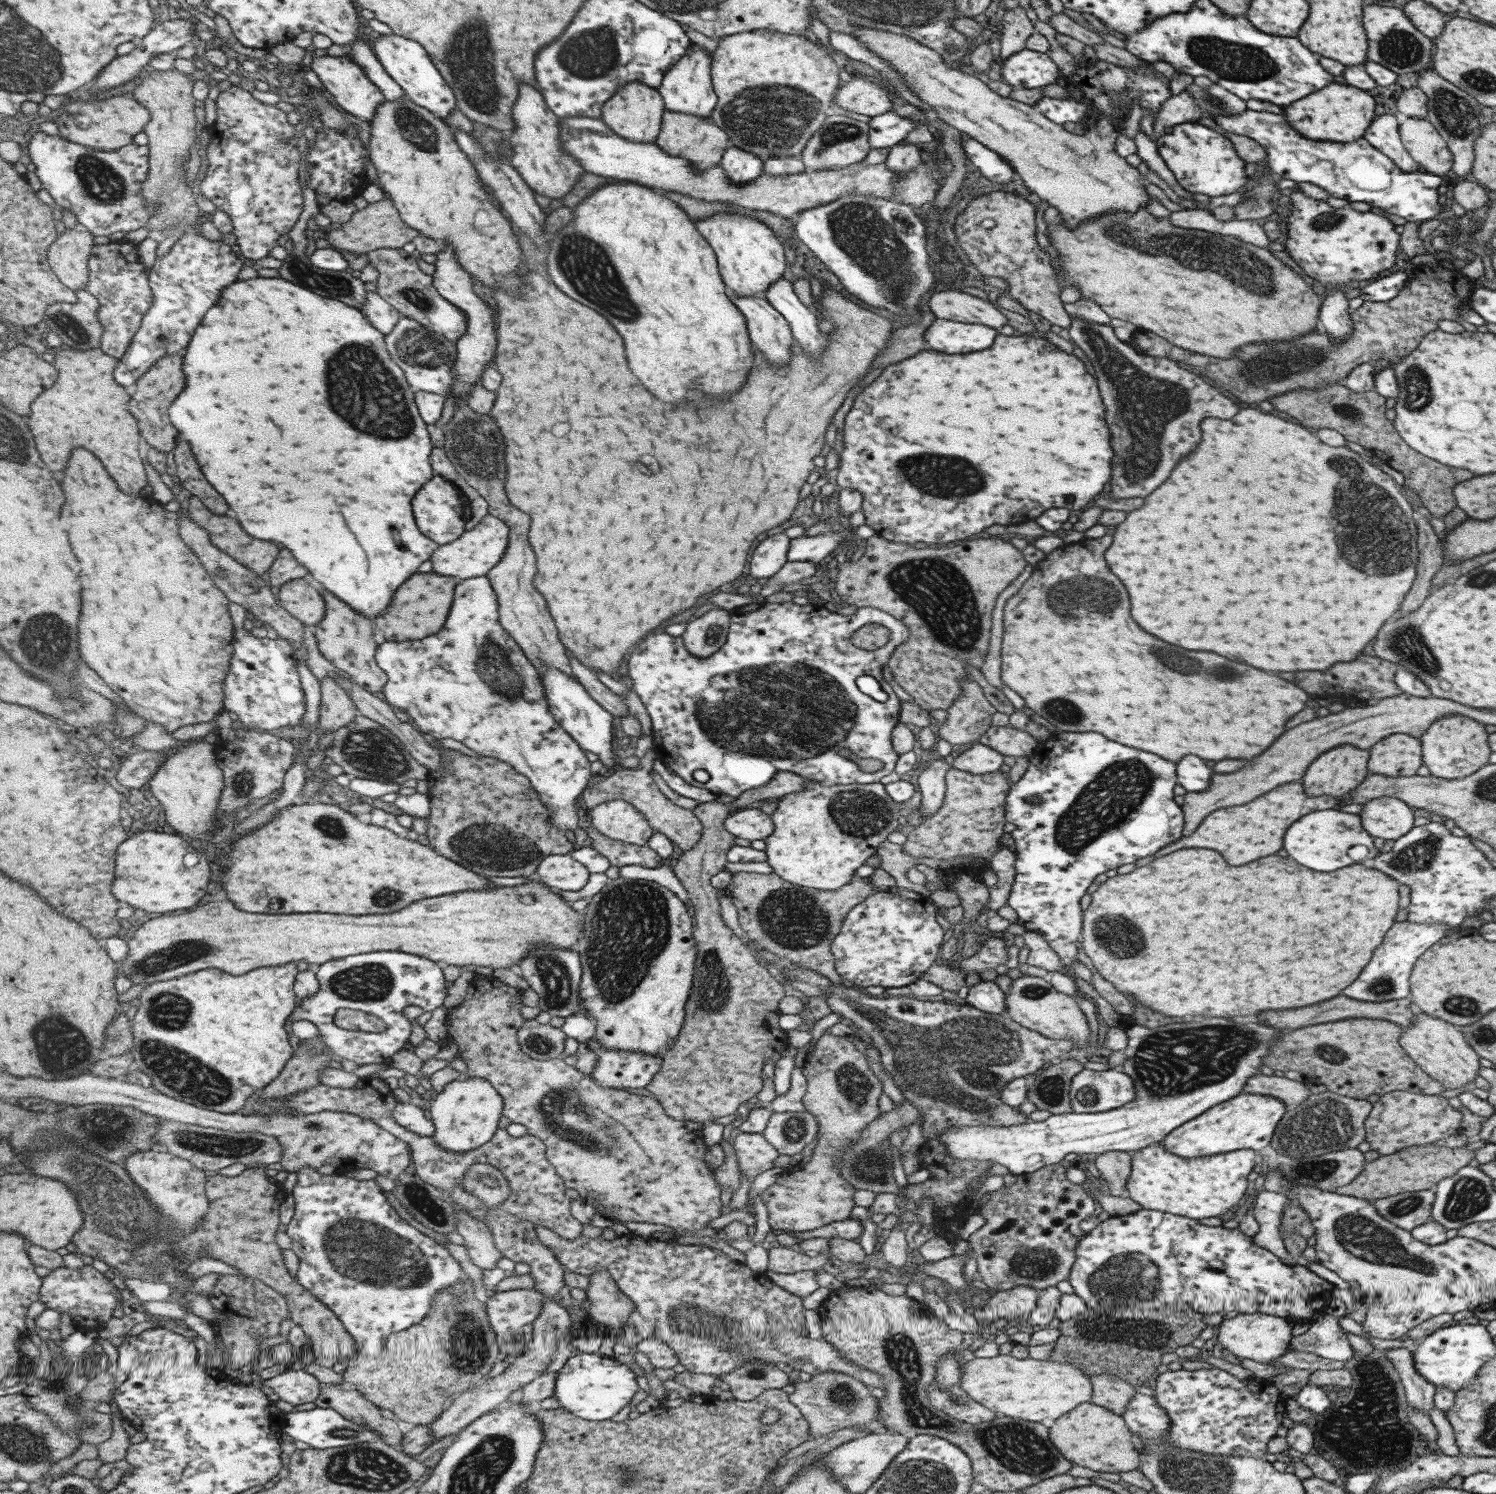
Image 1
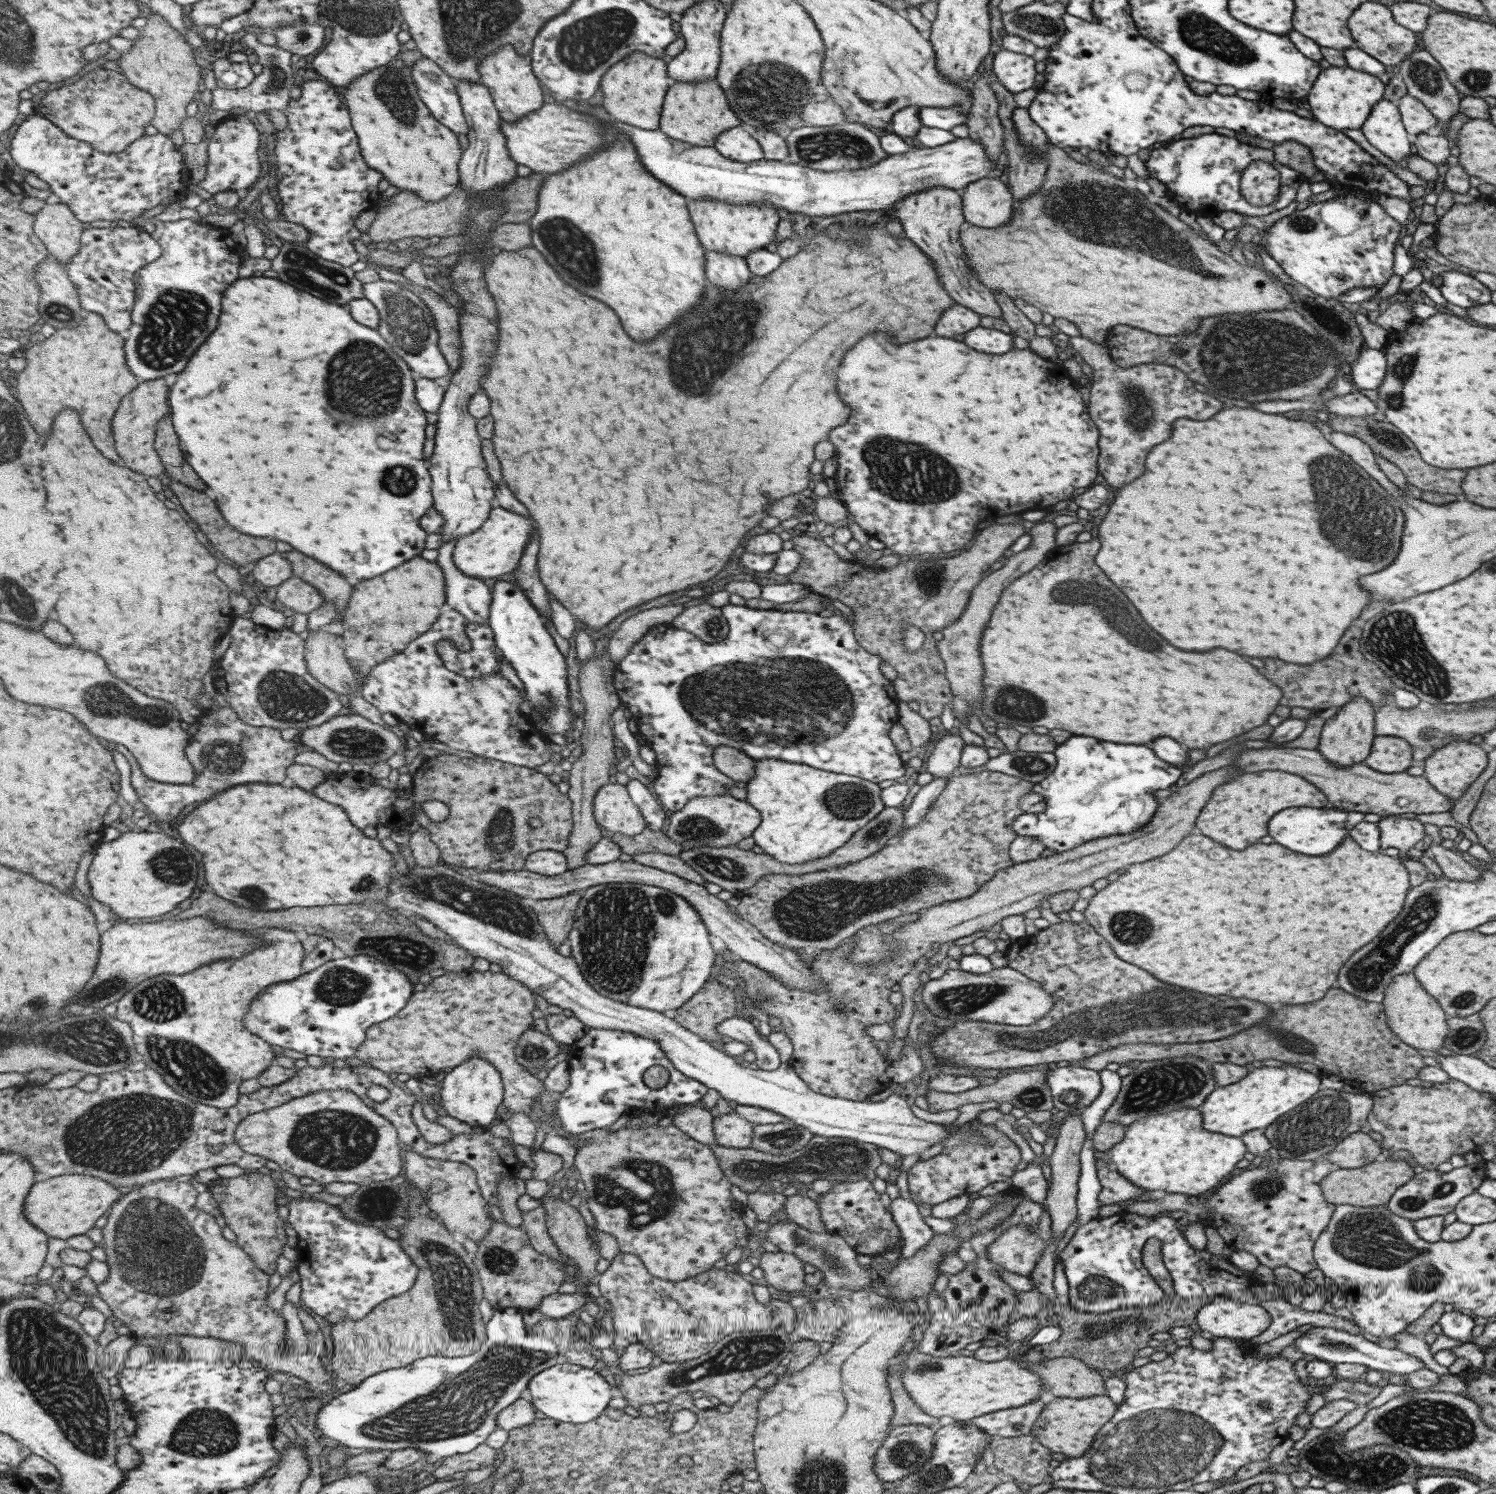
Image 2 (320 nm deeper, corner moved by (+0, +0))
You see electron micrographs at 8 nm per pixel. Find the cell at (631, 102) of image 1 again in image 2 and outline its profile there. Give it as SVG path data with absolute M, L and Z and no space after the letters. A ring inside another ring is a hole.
M633 51L612 64L602 74L597 99L600 101L601 108L613 121L641 130L657 130L666 90L673 83L674 81L667 76L664 59Z

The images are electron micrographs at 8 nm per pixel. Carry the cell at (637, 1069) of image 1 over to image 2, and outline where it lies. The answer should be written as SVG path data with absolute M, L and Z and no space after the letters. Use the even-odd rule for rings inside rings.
M586 1028L578 1044L570 1046L567 1064L569 1086L558 1100L558 1115L568 1134L607 1128L628 1109L662 1113L680 1104L697 1103L708 1089L699 1081L683 1076L654 1040L619 1029ZM655 1064L667 1069L668 1081L667 1085L651 1090L643 1084L642 1074Z

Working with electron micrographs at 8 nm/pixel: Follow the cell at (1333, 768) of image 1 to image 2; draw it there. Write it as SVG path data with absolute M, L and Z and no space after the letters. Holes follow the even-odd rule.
M1361 696L1351 698L1347 704L1338 708L1334 716L1324 721L1316 747L1317 752L1323 755L1325 760L1340 767L1361 763L1369 755L1373 743L1373 715L1375 715L1375 709L1365 698L1361 698Z

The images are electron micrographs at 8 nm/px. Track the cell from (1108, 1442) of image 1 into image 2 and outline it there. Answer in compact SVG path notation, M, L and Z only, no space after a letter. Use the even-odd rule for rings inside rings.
M1105 1394L1076 1399L1054 1397L1041 1409L1029 1434L1049 1451L1075 1458L1087 1451L1093 1442L1093 1437L1098 1433L1099 1428L1111 1418L1116 1407Z

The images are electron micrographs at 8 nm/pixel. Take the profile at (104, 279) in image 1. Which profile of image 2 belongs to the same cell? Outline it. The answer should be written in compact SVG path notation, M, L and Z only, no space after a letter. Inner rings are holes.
M140 227L131 228L91 228L86 230L82 237L79 254L70 258L68 262L68 274L76 284L80 301L85 311L95 312L106 318L107 324L119 334L128 334L131 328L132 312L136 303L136 278L137 274L147 267L147 264L155 262L162 255L161 245Z

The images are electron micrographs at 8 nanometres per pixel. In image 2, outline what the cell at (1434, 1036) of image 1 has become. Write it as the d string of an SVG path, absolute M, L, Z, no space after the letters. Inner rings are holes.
M1412 972L1395 975L1384 988L1382 1000L1387 1026L1397 1038L1414 1049L1437 1050L1442 1047L1442 1042L1449 1026L1446 1023L1447 1015L1437 1004L1431 1000L1427 992L1419 986L1419 982Z

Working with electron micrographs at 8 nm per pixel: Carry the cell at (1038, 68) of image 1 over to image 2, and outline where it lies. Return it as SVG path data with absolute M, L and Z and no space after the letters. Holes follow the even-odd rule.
M1001 49L994 54L991 66L996 81L1009 92L1032 88L1036 72L1031 56Z

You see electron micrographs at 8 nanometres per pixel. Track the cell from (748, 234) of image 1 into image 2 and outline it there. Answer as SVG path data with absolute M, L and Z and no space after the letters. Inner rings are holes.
M688 200L686 204L689 220L693 224L696 238L705 251L719 251L743 257L760 248L771 248L778 240L777 222L780 220L769 204L741 204L733 206L719 200Z

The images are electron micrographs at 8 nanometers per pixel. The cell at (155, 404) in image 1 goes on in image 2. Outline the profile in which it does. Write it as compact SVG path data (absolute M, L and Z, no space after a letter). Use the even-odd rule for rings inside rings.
M141 380L131 396L126 396L122 400L121 408L115 416L115 448L119 448L119 456L123 458L123 464L139 474L145 476L158 477L168 472L163 464L162 457L159 456L156 448L157 422L171 410L167 404L169 398L169 384L167 380Z

